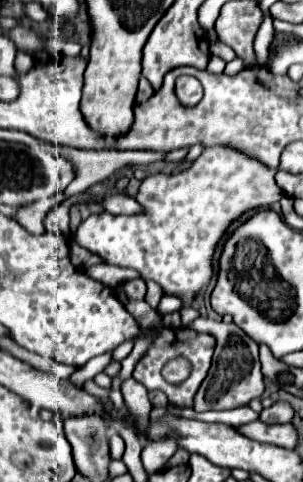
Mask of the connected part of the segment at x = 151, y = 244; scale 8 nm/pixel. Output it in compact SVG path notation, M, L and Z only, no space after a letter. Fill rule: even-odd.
M213 146L213 150L203 150L203 154L179 174L155 174L145 178L135 196L143 212L131 216L113 216L109 212L91 214L75 232L71 232L71 240L101 256L107 264L137 270L143 280L157 282L165 294L181 298L183 308L189 308L195 300L195 294L213 278L213 254L227 228L245 210L267 208L283 198L283 190L277 186L273 176L273 170L261 166L261 162L253 162L253 158L237 154L237 150Z

